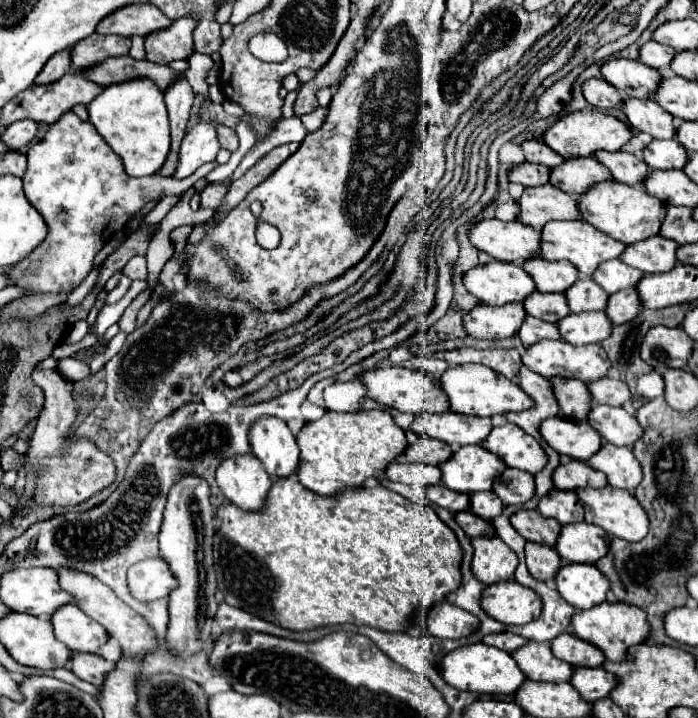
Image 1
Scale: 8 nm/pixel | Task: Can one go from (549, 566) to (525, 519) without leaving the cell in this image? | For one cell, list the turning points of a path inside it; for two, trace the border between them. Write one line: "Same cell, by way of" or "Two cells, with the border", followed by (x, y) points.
Two cells, with the border (528, 541), (537, 544), (544, 544), (548, 547), (555, 547)

